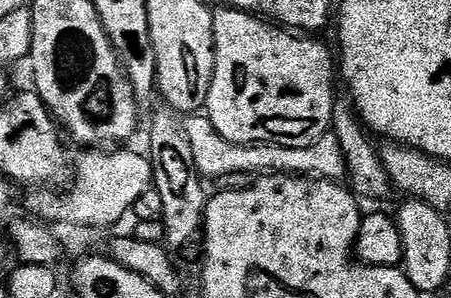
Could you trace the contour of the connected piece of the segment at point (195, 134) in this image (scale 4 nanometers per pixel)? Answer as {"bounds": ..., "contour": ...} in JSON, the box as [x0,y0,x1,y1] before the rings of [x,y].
{"bounds":[181,113,347,180],"contour":[[[192,113],[185,116],[181,123],[183,133],[190,143],[190,151],[194,156],[196,171],[203,178],[217,179],[228,173],[248,172],[271,174],[299,174],[305,177],[341,180],[347,172],[345,159],[339,139],[331,131],[324,134],[310,146],[290,147],[272,144],[234,144],[221,137],[205,114]]]}

